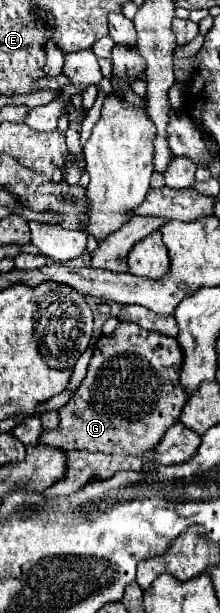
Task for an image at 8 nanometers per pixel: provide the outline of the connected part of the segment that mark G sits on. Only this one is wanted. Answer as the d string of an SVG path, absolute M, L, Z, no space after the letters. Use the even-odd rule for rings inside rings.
M119 323L111 337L101 339L103 349L95 349L87 377L75 391L75 397L59 409L61 425L53 431L43 431L39 439L41 445L49 445L63 451L85 449L85 451L101 451L101 453L125 453L125 455L141 455L153 449L163 433L179 421L181 409L187 403L187 393L183 393L183 385L179 383L179 369L183 365L183 353L179 349L177 339L161 335L157 331L147 331L135 323Z

